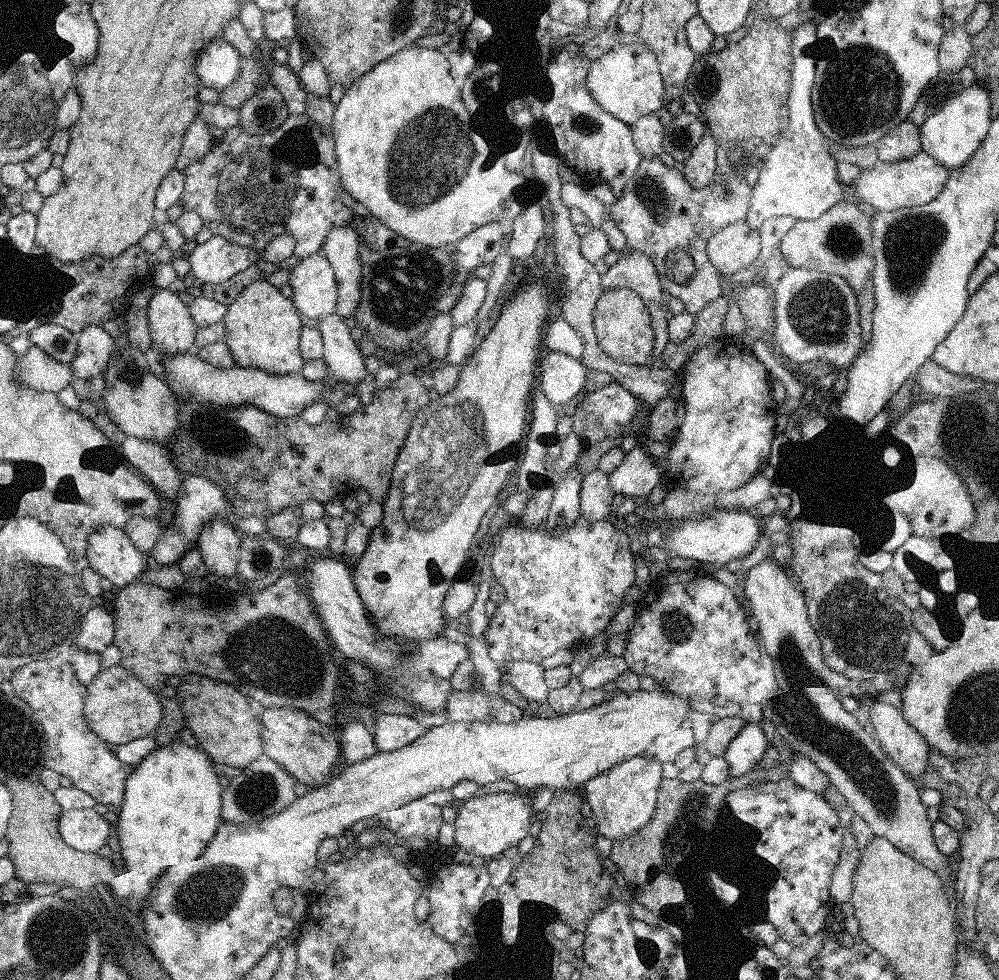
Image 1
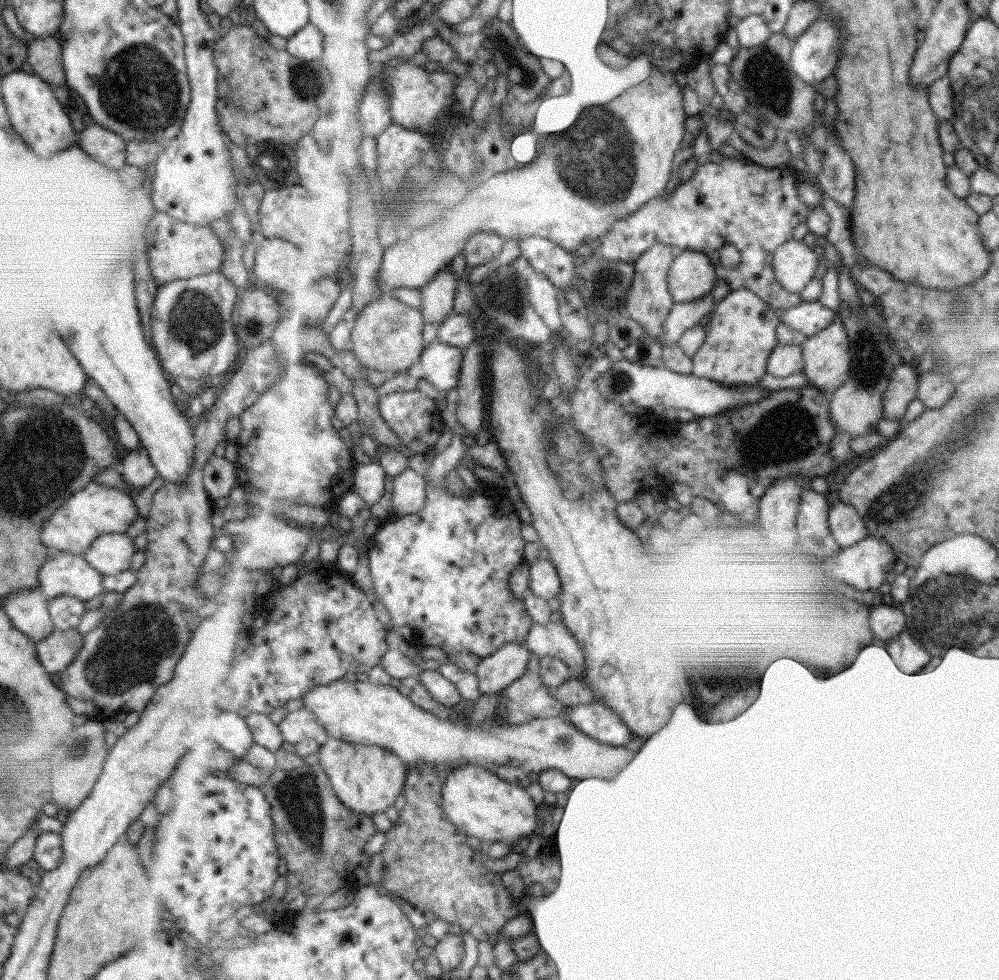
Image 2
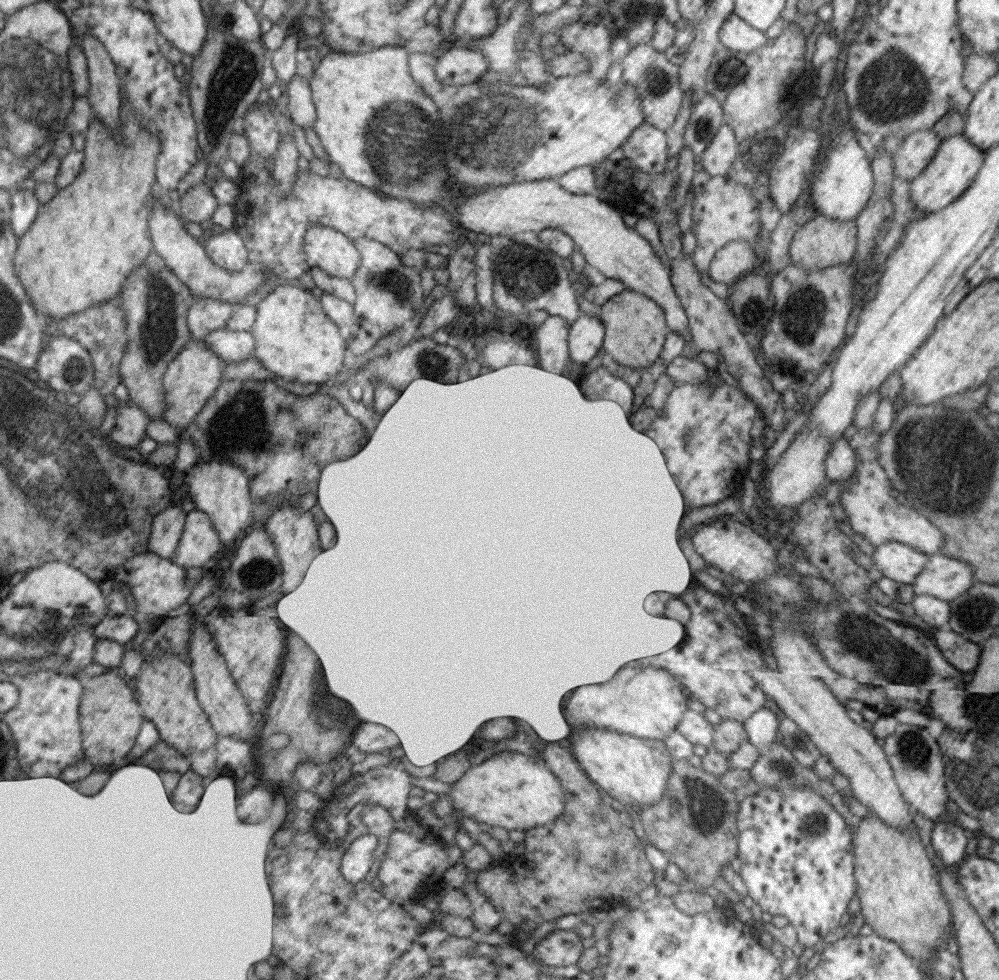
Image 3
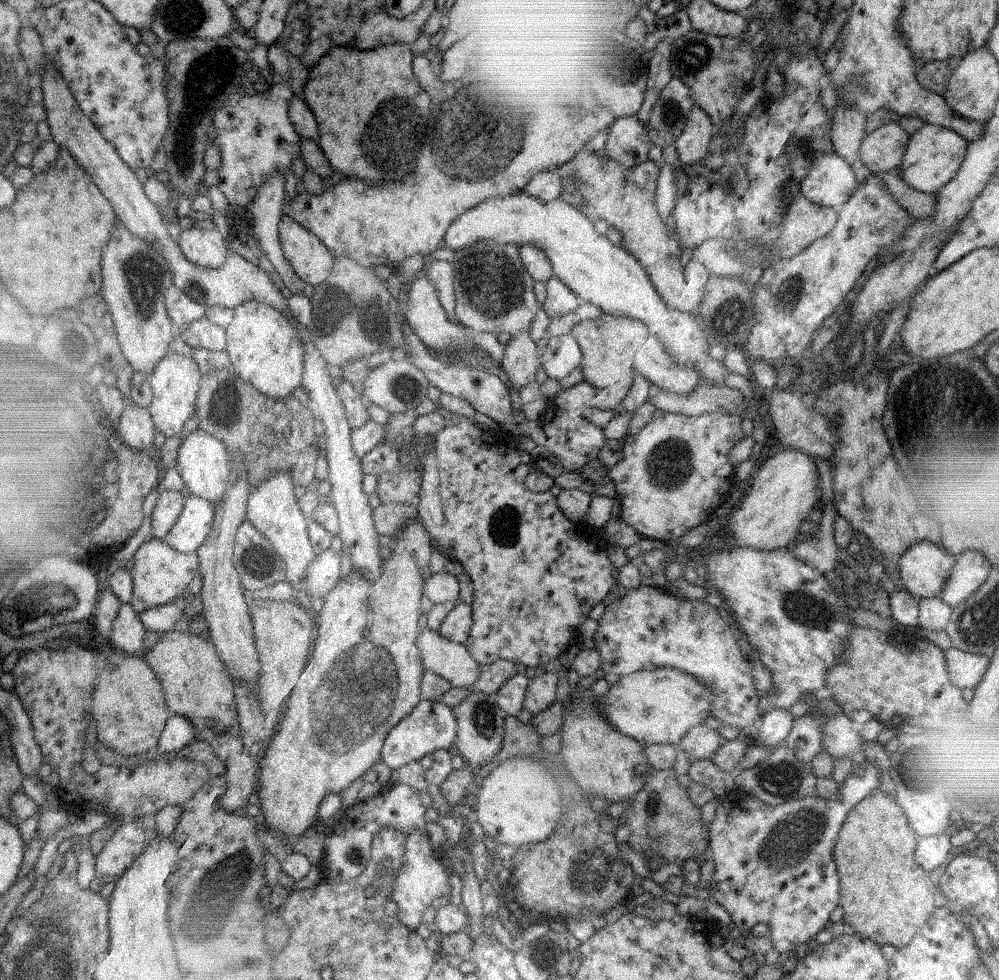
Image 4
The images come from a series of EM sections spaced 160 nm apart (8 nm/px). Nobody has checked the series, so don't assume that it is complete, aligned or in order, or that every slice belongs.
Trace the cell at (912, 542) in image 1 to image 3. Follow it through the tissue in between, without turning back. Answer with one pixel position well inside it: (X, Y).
(944, 577)

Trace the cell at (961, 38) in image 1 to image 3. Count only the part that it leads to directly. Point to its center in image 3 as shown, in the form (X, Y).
(978, 67)

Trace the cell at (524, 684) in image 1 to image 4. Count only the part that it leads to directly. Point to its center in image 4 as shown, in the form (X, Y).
(450, 661)

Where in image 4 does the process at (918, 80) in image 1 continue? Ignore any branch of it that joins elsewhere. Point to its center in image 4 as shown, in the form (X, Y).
(866, 63)

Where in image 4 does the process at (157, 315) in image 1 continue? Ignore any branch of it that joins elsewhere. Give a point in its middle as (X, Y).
(174, 383)

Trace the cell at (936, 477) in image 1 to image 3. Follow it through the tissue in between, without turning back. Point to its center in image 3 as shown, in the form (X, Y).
(873, 513)

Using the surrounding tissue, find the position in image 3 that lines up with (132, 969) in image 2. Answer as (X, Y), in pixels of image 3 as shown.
(877, 955)

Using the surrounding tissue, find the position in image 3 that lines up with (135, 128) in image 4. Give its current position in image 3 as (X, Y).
(165, 135)

